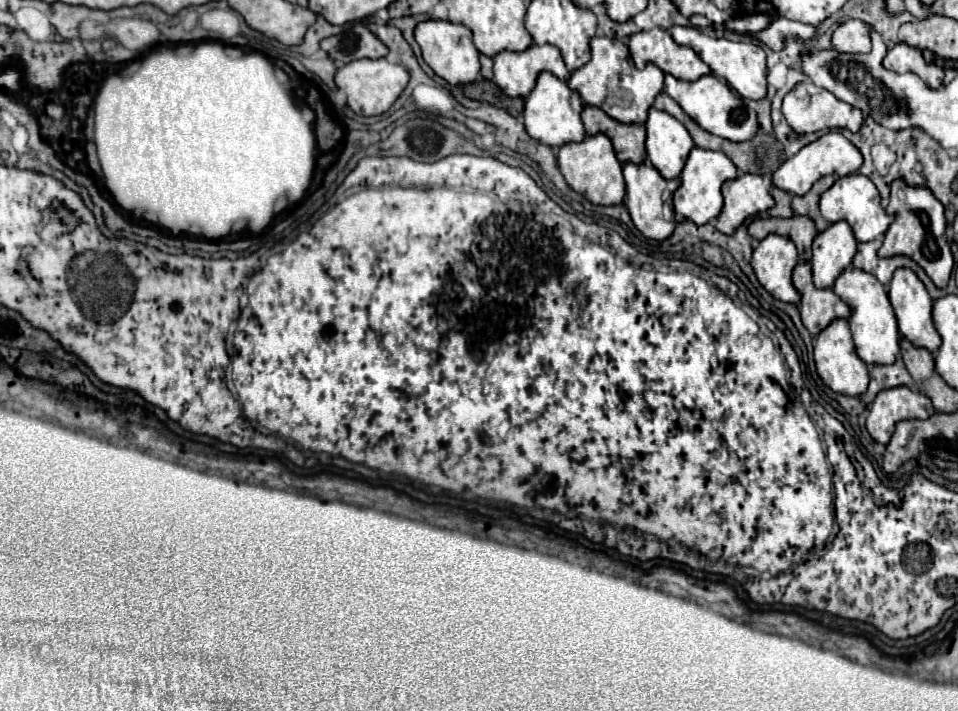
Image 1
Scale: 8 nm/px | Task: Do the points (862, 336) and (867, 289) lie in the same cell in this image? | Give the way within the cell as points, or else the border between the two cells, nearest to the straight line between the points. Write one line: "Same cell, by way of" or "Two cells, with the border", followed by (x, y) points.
Same cell, by way of (864, 334)

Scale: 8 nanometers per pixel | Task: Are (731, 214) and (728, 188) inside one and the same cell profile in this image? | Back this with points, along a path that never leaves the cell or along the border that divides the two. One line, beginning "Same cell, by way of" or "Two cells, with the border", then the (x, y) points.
Same cell, by way of (728, 201)

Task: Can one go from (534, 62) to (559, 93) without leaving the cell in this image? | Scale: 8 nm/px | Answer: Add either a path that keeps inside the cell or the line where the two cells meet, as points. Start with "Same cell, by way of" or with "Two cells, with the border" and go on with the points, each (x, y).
Two cells, with the border (525, 99), (534, 89), (536, 80), (542, 72), (552, 72), (558, 78), (567, 80)

